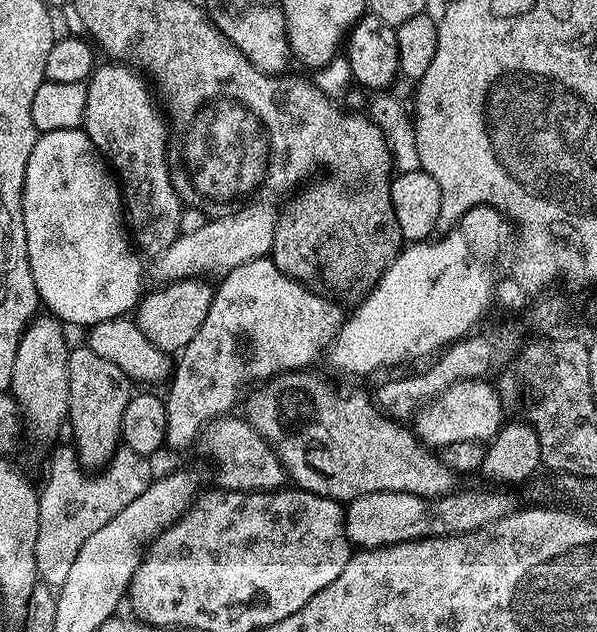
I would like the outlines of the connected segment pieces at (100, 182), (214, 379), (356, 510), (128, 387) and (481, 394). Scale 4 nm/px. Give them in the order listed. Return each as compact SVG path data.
M83 127L37 135L34 150L30 150L30 162L26 162L22 218L36 293L40 295L41 305L57 320L68 326L91 326L110 318L128 316L139 305L145 291L146 268L140 265L141 257L126 231L120 185Z
M271 258L242 262L242 266L234 266L234 270L219 277L206 319L198 326L198 334L194 334L179 353L167 385L165 445L169 449L188 448L191 444L193 447L199 441L200 433L212 421L229 415L235 409L232 407L239 400L241 403L253 386L263 385L285 372L307 369L319 356L321 359L344 325L346 312L339 307L343 308L335 299L291 280L278 270Z
M457 490L435 498L405 492L375 492L347 501L344 529L348 543L357 549L381 548L407 540L425 540L431 536L460 536L494 523L498 518L508 515L513 508L510 497L499 496L496 492Z
M86 346L73 347L68 353L68 377L70 398L68 399L68 420L72 424L74 447L80 463L85 469L100 470L115 454L121 443L120 427L122 414L134 395L133 381L114 362L106 362Z
M487 379L460 380L454 386L447 388L441 396L428 401L414 417L416 435L424 441L425 445L436 450L444 448L450 442L491 440L505 423L506 408L501 401L499 391L488 384L491 383Z

